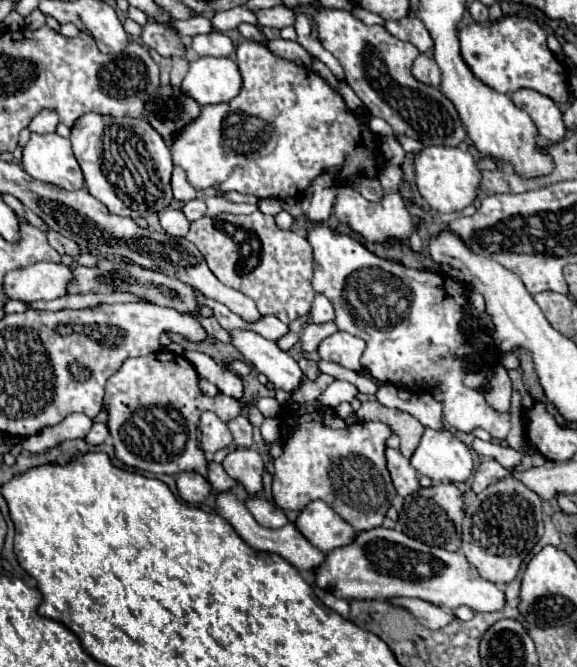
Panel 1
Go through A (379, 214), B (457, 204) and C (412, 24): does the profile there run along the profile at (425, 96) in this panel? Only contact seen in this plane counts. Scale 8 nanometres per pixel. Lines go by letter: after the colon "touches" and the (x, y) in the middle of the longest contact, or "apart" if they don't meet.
A: apart
B: touches (439, 145)
C: touches (400, 39)

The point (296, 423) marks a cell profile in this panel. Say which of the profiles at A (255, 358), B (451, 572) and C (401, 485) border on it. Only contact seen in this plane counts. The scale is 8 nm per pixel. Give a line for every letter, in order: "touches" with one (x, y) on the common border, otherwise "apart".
A: touches (297, 386)
B: touches (370, 529)
C: touches (389, 472)

